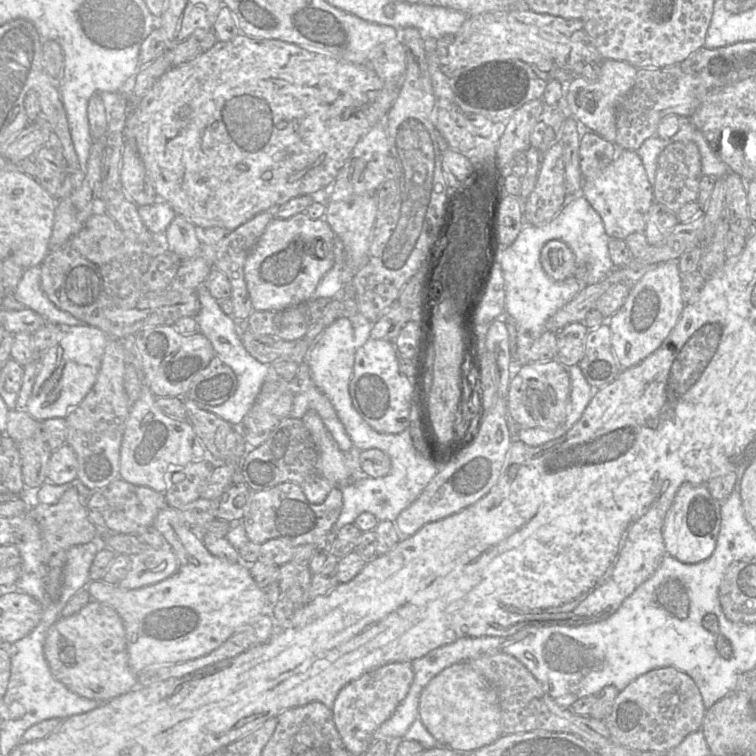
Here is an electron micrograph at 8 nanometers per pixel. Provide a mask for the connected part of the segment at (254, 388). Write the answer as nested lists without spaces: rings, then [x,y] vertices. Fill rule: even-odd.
[[[205,282],[196,288],[196,293],[201,304],[201,309],[196,316],[198,331],[210,340],[216,355],[233,369],[238,380],[235,394],[226,402],[217,406],[200,405],[200,407],[233,425],[241,425],[245,415],[253,406],[264,381],[271,376],[271,366],[261,363],[246,350],[234,318],[223,312],[219,301],[210,294]]]

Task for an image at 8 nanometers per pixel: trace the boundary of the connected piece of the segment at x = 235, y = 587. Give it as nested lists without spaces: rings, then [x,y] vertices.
[[[167,506],[161,509],[153,526],[163,535],[166,545],[178,559],[178,569],[172,576],[153,585],[139,589],[123,589],[118,584],[102,580],[90,581],[86,590],[92,600],[112,606],[123,620],[130,667],[136,673],[155,664],[176,664],[205,656],[220,647],[237,629],[256,616],[266,613],[265,590],[254,581],[250,565],[242,561],[229,562],[209,552],[200,532],[185,521],[182,510]]]

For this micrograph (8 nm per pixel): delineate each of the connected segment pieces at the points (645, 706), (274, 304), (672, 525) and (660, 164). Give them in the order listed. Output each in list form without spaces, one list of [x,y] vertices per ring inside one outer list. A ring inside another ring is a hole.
[[[675,667],[654,669],[633,680],[619,692],[609,716],[604,720],[611,735],[623,746],[640,751],[667,753],[689,734],[702,728],[707,709],[693,679]]]
[[[304,211],[287,219],[274,217],[244,265],[244,278],[254,310],[279,311],[311,299],[318,283],[335,263],[335,236],[325,218],[312,219]]]
[[[684,482],[676,492],[662,527],[667,555],[687,564],[708,559],[715,550],[720,531],[721,504],[711,496],[706,485]]]
[[[691,141],[671,143],[664,148],[658,157],[653,185],[654,202],[663,205],[673,213],[677,213],[686,203],[697,200],[702,176],[701,156],[696,144]]]

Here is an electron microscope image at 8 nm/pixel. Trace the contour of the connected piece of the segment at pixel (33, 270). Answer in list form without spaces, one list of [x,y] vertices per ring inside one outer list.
[[[39,266],[24,269],[21,280],[13,293],[14,298],[23,303],[26,308],[43,316],[49,323],[55,323],[62,327],[88,325],[56,307],[41,289],[40,280],[41,269]]]

